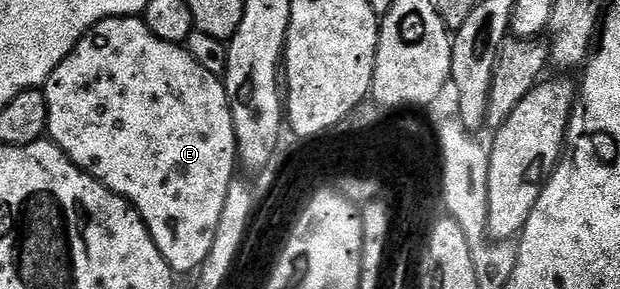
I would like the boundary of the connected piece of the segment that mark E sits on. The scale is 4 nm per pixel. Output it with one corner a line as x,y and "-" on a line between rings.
111,16
99,19
96,26
92,26
80,37
78,44
52,70
44,85
46,105
48,106
49,139
61,148
63,154
78,168
84,169
93,180
98,180
106,188
110,188
117,196
124,196
126,201
138,209
142,221
148,226
160,254
174,269
175,273
193,273
199,269
212,248
216,238
217,223
220,221
224,202
231,195
230,183
234,180
234,166
239,163
238,144
233,128
233,116
226,87
223,81
214,73
209,73
183,45
164,42
148,30
145,19
138,16

